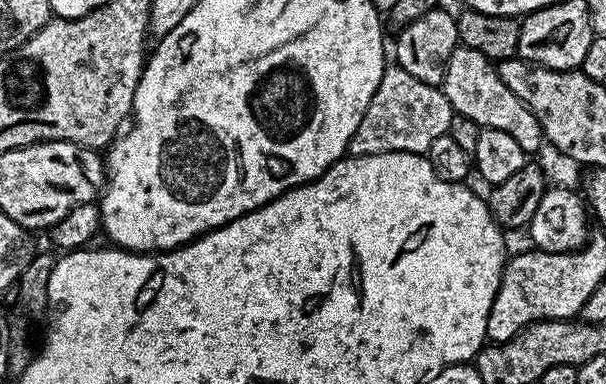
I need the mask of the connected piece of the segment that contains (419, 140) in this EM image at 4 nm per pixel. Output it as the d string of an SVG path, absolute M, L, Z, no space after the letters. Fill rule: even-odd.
M386 67L383 78L363 114L363 122L355 130L349 143L348 155L370 156L388 152L428 153L435 138L446 135L454 116L451 102L438 85L419 82L407 70Z

